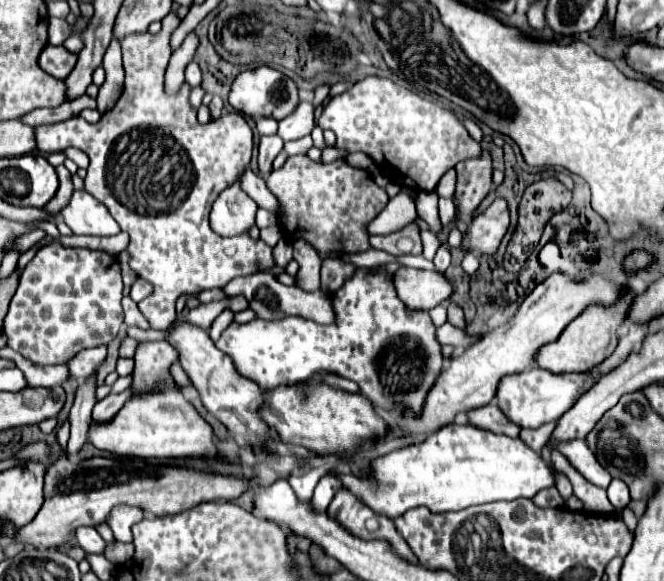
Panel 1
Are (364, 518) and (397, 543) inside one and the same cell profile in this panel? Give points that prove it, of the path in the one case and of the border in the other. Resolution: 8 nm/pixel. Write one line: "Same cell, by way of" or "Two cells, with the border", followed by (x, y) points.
Same cell, by way of (357, 530), (372, 534), (395, 537)

